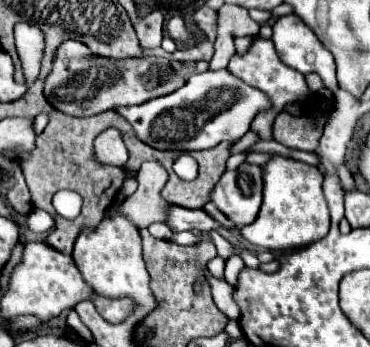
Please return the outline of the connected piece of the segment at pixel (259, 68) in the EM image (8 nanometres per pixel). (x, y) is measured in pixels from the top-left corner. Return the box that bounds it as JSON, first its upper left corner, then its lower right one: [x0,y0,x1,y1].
[227,37,315,141]

